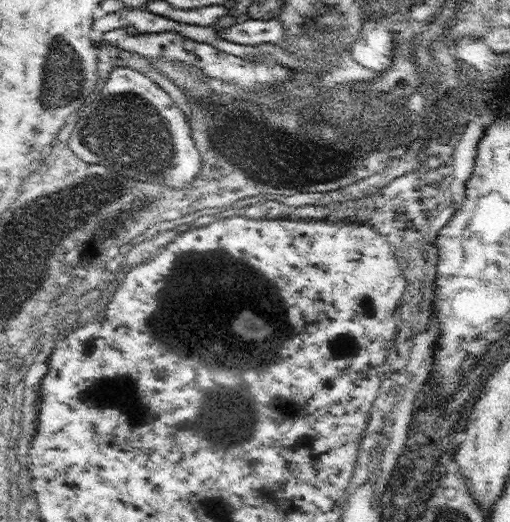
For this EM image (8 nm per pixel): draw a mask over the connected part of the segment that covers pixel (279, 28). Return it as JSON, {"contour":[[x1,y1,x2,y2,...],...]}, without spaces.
{"contour":[[276,16,266,21,250,18,241,23,235,22,229,28,222,28,217,24,215,34,229,42,255,46,262,42,280,44,287,31,286,26]]}

